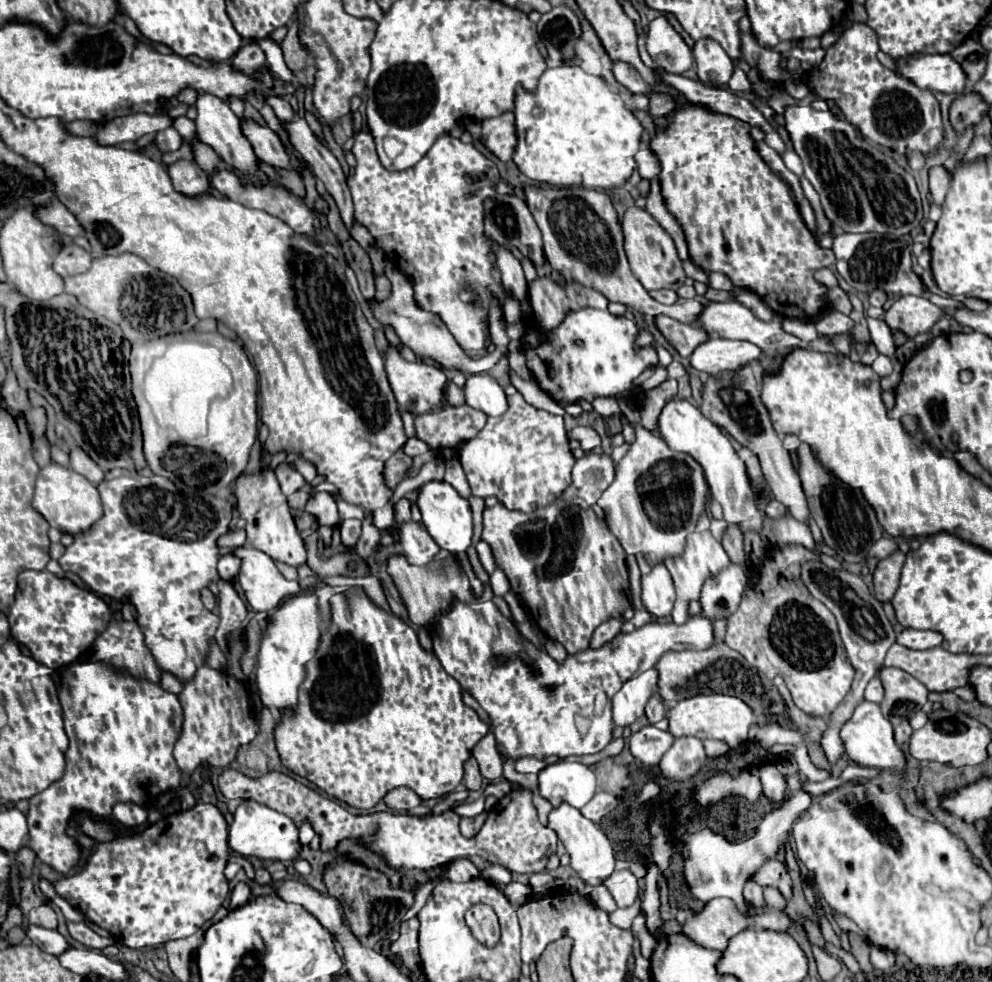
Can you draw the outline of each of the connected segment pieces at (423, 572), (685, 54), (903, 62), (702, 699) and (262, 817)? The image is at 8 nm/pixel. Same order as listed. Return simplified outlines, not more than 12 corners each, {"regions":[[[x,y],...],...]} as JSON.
{"regions":[[[392,554],[388,574],[416,626],[456,600],[476,602],[456,556],[412,566]],[[664,16],[650,22],[646,50],[658,68],[684,74],[692,50]],[[950,54],[898,60],[916,86],[962,94],[968,82]],[[698,694],[668,710],[674,736],[736,750],[756,722],[726,694]],[[244,800],[228,832],[242,856],[294,862],[300,828]]]}

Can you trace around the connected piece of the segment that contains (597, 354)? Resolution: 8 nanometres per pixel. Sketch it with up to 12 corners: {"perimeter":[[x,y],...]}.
{"perimeter":[[608,310],[568,312],[526,368],[562,408],[628,394],[658,364],[638,326]]}

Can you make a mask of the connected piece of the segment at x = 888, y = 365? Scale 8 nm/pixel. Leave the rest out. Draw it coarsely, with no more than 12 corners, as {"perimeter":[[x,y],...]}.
{"perimeter":[[880,354],[872,370],[884,378],[890,376],[894,364],[888,356]]}

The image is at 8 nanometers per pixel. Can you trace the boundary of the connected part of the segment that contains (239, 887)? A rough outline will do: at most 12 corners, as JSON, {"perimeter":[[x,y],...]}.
{"perimeter":[[238,883],[230,892],[228,909],[233,910],[249,899],[250,888]]}

